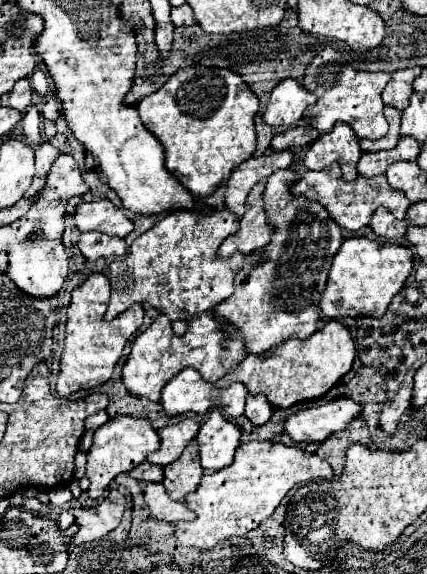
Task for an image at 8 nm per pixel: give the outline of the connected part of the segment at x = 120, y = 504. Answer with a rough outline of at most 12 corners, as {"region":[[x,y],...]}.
{"region":[[111,491],[97,507],[69,509],[59,527],[73,523],[75,545],[113,531],[123,517],[125,497]]}

